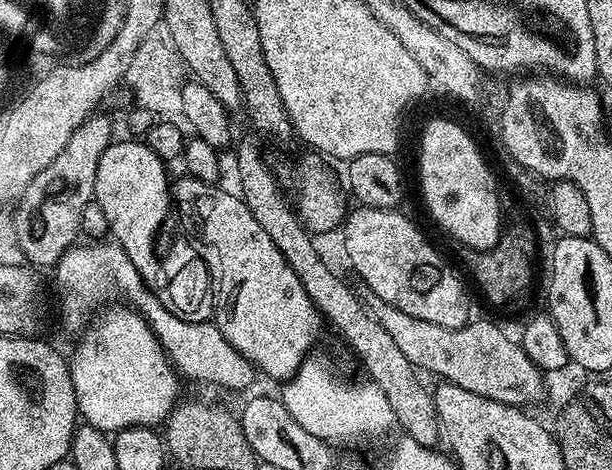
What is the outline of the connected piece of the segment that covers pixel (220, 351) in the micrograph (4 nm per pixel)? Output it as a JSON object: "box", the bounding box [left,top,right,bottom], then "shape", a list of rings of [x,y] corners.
{"box":[53,241,253,391],"shape":[[[87,241],[84,244],[84,247],[76,245],[69,248],[59,258],[59,262],[53,268],[55,283],[59,286],[59,299],[63,302],[59,307],[59,311],[63,314],[63,323],[69,330],[75,331],[74,333],[82,332],[91,322],[96,312],[104,305],[118,300],[115,299],[118,295],[123,298],[120,299],[123,301],[131,298],[129,300],[130,306],[147,320],[147,323],[153,329],[156,339],[163,346],[168,359],[171,360],[172,367],[175,368],[176,372],[184,380],[196,379],[199,383],[212,383],[215,387],[228,387],[231,391],[239,391],[242,387],[250,385],[251,375],[253,376],[253,368],[250,361],[229,343],[214,322],[190,323],[173,313],[169,313],[169,309],[165,309],[165,305],[161,305],[161,301],[157,296],[140,279],[133,261],[129,261],[129,257],[123,252],[123,248],[118,243],[114,241]]]}

